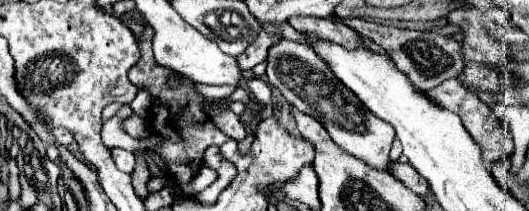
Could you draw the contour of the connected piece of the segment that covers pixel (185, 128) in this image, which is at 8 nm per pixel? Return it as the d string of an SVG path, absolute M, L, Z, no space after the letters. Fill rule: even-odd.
M146 28L144 36L142 36L142 42L140 42L142 58L140 58L140 62L136 66L130 68L128 78L130 78L130 82L134 86L146 88L152 94L152 100L154 100L154 106L152 106L152 126L154 126L154 130L160 130L160 134L164 138L168 138L166 144L156 148L156 152L162 154L168 160L170 174L180 184L186 184L186 182L194 180L194 176L202 168L202 154L204 154L204 150L208 146L222 146L230 138L210 122L210 118L206 116L206 112L202 108L204 98L194 92L194 84L188 78L182 78L182 84L176 90L168 88L166 78L172 74L172 70L160 68L158 64L154 64L150 38L152 38L152 30Z

